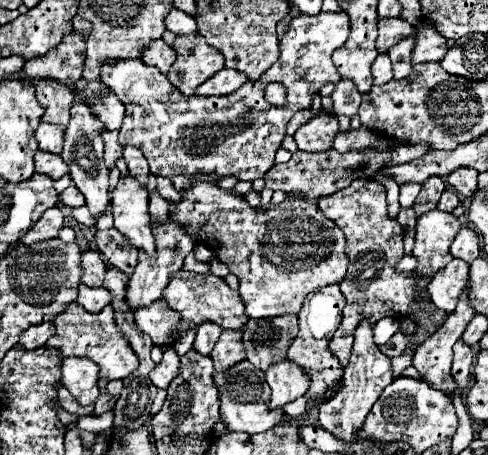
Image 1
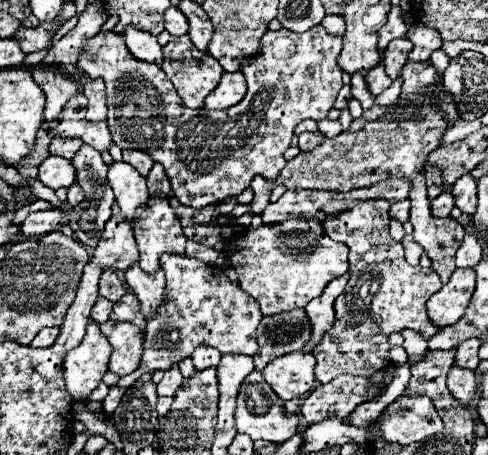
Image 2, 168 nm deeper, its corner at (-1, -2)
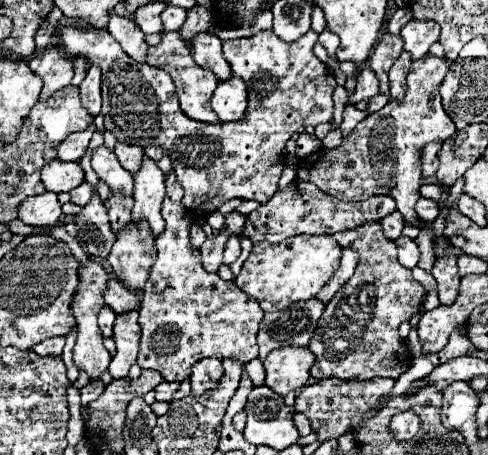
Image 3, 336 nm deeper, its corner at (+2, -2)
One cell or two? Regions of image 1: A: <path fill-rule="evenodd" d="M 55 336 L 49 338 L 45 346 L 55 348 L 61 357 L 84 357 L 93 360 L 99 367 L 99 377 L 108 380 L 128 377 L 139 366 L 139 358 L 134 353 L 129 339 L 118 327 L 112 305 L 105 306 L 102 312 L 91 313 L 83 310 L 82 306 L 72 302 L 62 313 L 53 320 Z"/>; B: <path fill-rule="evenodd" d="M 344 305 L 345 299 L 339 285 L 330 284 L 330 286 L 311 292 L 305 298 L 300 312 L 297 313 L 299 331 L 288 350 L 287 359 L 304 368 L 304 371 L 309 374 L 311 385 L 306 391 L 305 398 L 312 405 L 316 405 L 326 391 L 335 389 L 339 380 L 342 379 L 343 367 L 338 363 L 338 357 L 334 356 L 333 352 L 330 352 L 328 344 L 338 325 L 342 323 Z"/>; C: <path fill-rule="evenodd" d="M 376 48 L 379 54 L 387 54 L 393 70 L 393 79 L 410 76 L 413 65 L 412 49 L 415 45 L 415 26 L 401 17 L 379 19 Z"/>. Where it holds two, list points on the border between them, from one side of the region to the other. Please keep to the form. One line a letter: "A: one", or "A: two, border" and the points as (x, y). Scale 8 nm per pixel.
A: one
B: one
C: two, border (414, 35), (410, 34), (399, 40), (387, 53)

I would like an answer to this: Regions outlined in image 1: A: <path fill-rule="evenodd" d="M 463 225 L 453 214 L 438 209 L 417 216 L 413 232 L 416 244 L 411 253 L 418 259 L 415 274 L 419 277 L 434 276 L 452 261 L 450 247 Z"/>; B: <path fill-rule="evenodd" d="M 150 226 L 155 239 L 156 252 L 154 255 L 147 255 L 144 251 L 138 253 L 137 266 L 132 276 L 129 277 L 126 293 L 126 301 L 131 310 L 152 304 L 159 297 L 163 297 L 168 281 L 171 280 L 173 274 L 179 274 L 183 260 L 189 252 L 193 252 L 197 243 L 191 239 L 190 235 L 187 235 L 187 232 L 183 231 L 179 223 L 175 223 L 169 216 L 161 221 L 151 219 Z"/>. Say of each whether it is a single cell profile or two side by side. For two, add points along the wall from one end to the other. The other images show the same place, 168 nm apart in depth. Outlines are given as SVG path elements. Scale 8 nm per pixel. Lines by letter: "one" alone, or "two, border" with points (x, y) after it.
A: one
B: one

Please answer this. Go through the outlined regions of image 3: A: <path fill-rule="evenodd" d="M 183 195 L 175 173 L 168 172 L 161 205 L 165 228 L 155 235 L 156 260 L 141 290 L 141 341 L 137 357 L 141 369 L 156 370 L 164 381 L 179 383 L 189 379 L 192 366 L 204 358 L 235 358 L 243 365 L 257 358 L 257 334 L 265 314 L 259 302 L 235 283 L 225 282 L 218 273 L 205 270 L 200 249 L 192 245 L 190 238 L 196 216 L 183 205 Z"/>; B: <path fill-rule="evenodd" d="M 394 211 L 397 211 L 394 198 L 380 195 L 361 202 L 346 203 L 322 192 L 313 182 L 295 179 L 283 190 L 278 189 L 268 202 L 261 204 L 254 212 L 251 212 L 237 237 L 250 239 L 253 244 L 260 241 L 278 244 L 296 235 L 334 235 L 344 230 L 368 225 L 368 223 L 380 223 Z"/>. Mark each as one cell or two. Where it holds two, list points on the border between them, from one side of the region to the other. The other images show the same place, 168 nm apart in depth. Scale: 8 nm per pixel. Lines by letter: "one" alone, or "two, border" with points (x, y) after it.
A: one
B: one

